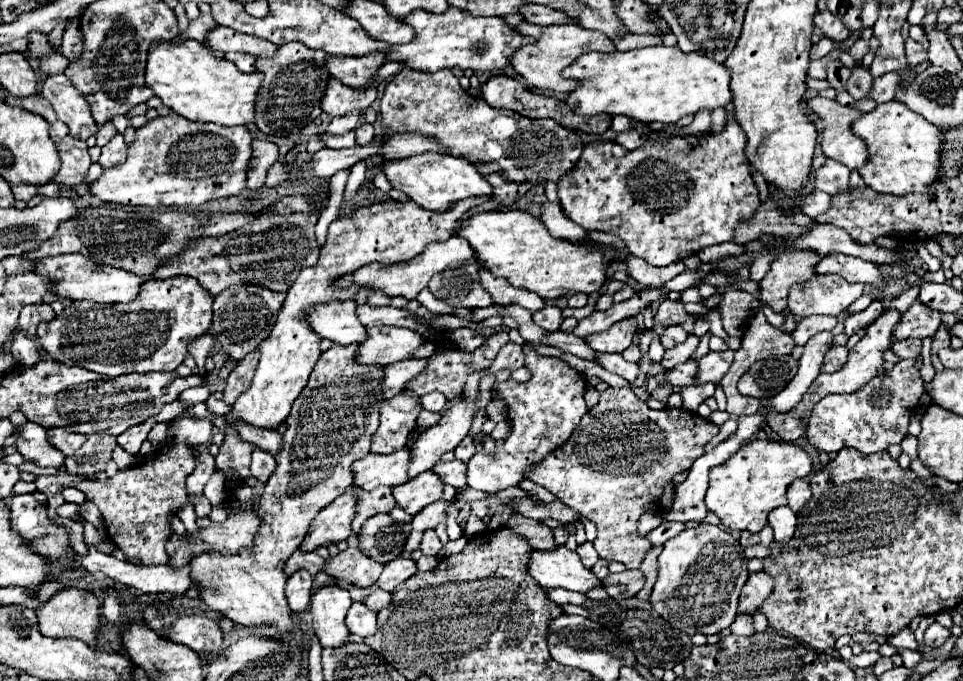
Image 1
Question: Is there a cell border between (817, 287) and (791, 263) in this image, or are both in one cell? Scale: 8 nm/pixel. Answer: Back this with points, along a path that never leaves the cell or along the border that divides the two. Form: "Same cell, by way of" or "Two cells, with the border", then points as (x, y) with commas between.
Two cells, with the border (787, 306), (789, 291), (797, 283), (809, 282), (809, 279), (815, 278), (817, 275)

